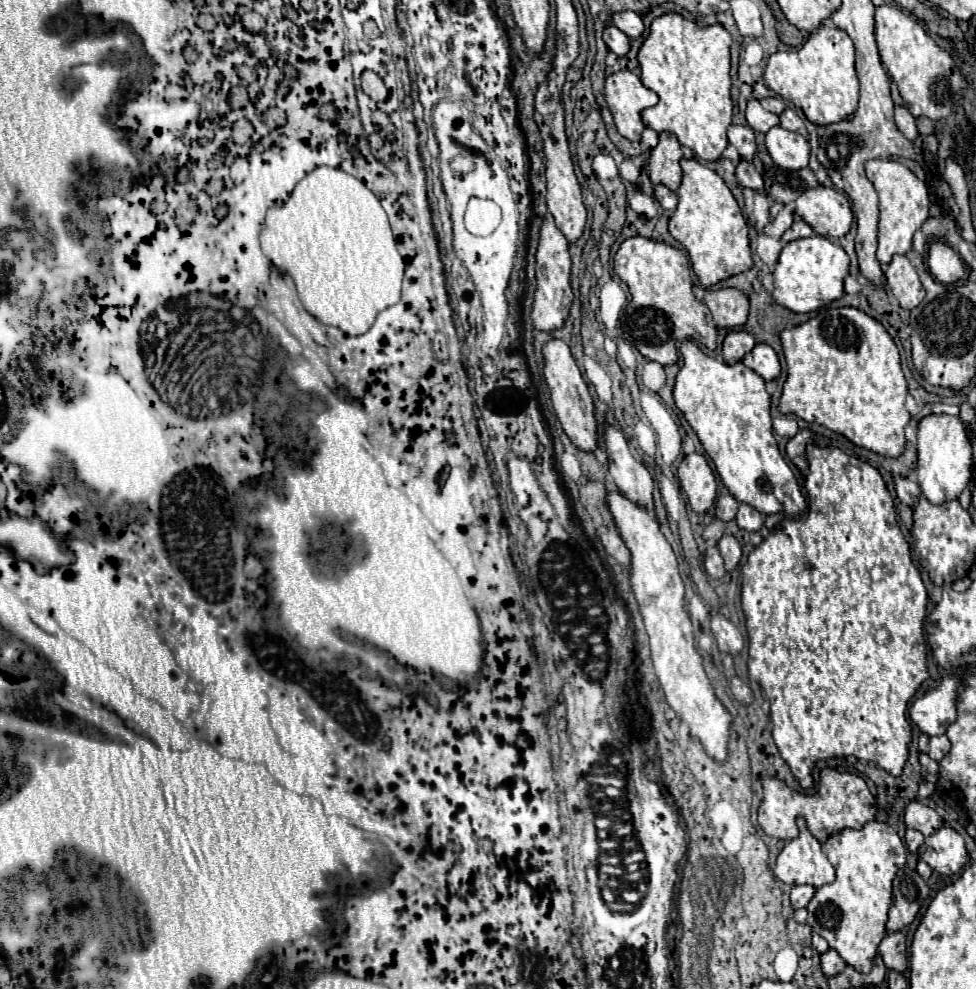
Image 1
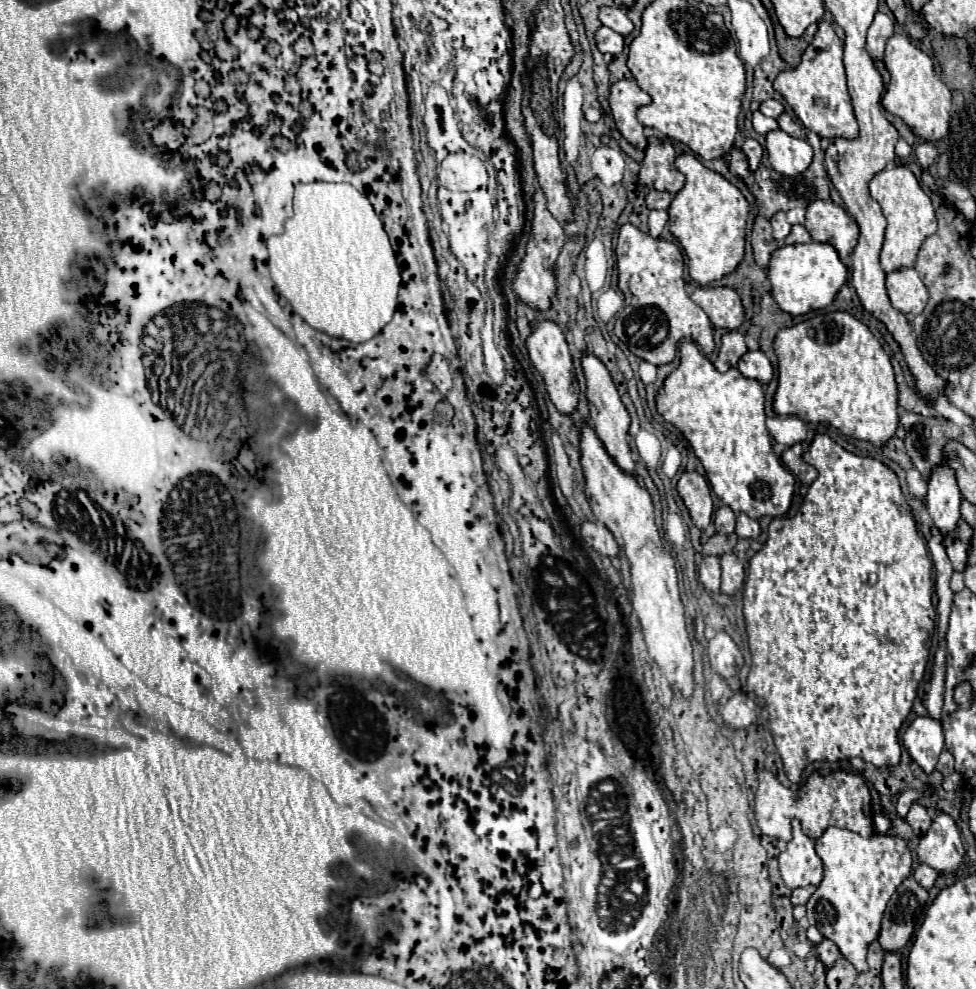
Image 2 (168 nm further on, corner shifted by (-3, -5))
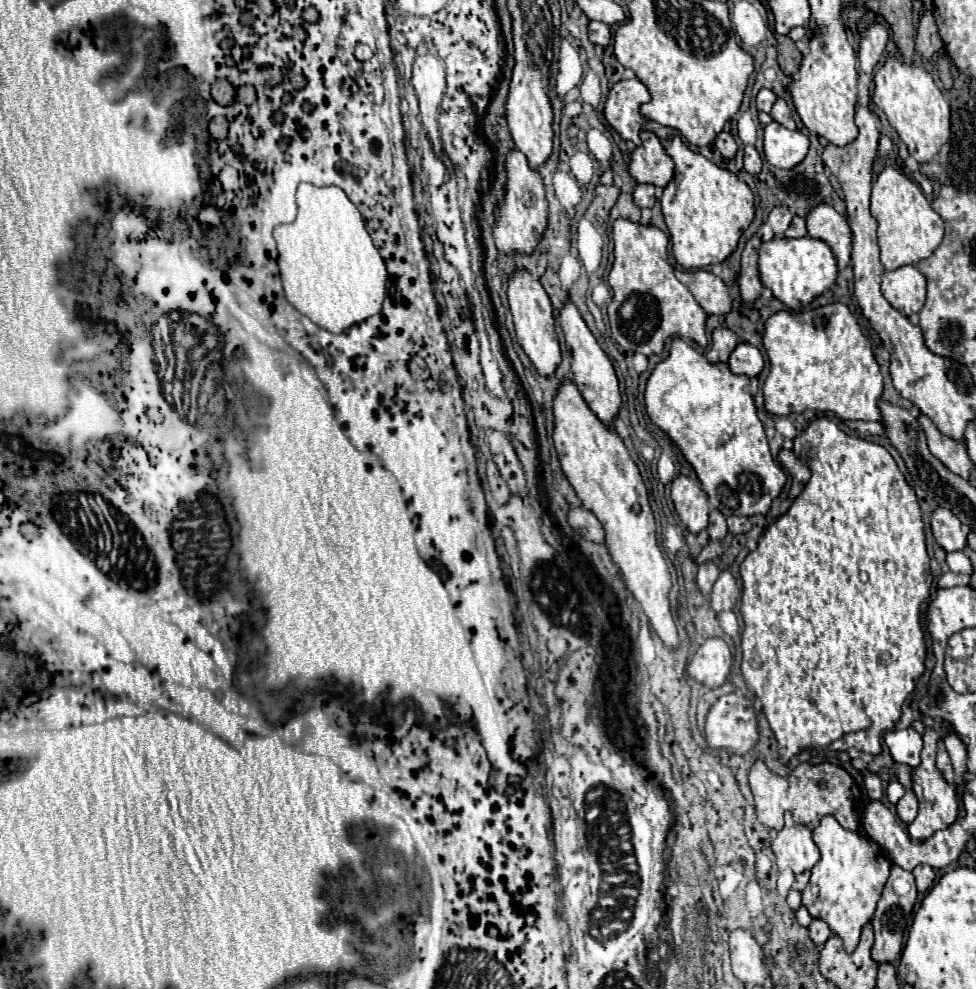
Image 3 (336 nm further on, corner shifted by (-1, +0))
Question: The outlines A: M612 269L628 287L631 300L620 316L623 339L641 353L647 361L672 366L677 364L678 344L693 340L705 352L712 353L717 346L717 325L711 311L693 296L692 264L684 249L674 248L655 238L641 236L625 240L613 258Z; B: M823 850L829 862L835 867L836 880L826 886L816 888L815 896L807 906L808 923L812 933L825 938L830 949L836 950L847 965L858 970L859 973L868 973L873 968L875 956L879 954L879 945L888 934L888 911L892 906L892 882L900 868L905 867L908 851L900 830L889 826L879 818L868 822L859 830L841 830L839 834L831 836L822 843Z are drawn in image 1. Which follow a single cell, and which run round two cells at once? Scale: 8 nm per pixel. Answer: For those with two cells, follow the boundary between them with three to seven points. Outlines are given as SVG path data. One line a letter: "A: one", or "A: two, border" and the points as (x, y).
A: one
B: one

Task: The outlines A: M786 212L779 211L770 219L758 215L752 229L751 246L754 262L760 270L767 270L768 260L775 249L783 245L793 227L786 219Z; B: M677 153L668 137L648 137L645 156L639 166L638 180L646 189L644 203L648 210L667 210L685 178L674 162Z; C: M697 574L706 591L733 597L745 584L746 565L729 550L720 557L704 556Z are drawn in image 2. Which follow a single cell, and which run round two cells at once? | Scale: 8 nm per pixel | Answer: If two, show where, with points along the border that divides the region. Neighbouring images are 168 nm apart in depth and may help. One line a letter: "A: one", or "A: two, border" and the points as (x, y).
A: two, border (769, 219), (773, 238), (779, 245)
B: two, border (646, 189), (649, 187), (655, 188), (660, 191), (669, 192), (672, 196)
C: two, border (719, 557), (720, 574), (720, 591)

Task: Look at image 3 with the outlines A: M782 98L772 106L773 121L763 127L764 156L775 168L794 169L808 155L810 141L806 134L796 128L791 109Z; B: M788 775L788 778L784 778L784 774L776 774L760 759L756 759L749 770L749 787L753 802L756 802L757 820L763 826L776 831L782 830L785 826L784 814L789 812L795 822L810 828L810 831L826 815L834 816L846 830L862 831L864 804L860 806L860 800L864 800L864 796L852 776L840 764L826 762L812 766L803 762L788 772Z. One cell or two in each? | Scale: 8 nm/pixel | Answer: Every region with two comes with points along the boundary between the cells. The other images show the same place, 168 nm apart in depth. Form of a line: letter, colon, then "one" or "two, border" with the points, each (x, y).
A: two, border (773, 121), (777, 121), (789, 129), (797, 129)
B: one

